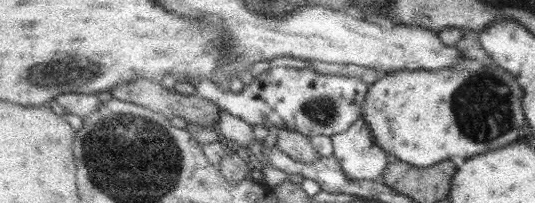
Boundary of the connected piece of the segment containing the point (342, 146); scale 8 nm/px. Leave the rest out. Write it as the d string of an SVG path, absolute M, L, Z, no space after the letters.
M363 113L348 130L334 135L332 140L333 156L354 180L381 180L393 158L374 140Z

